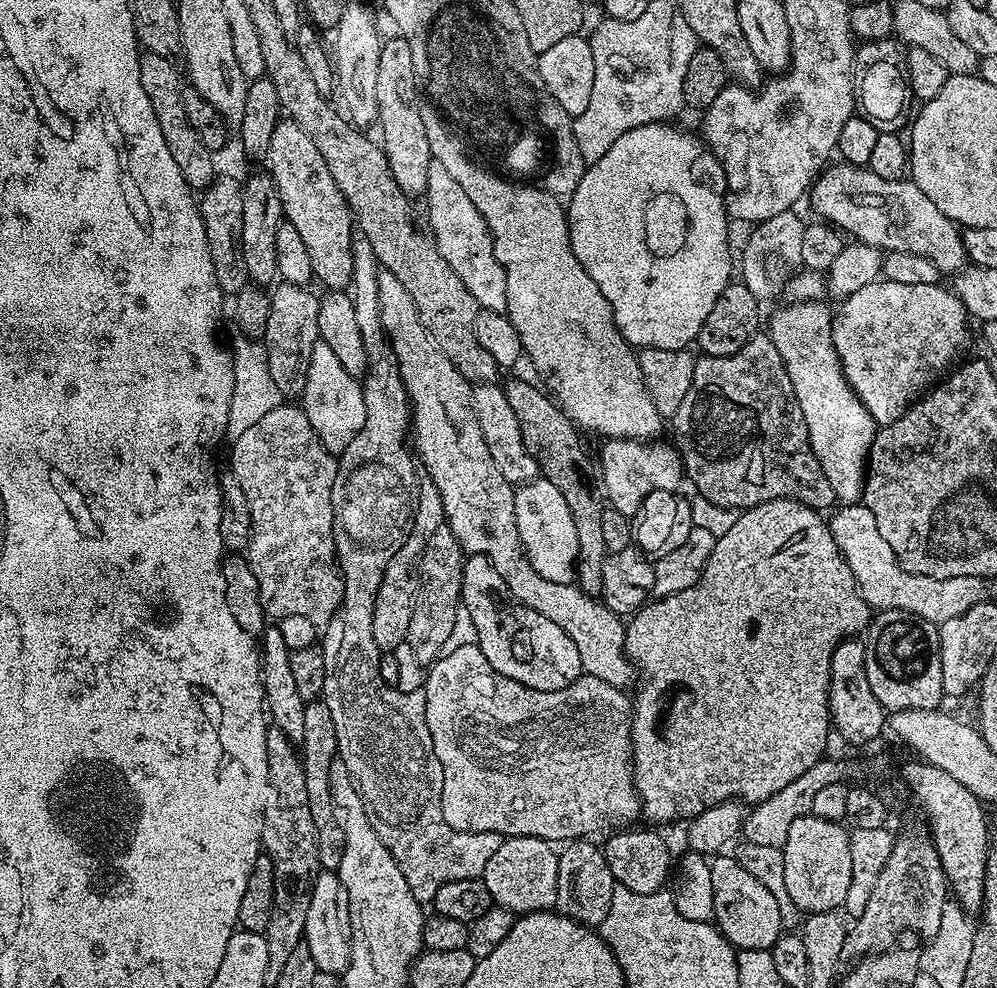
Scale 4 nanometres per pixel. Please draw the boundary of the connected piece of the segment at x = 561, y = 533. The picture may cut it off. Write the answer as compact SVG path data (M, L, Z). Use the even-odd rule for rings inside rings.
M543 478L519 485L515 493L514 514L518 534L534 570L538 570L542 578L550 578L550 582L573 583L578 558L578 530L574 530L574 518L570 514L570 506L566 506L566 498L562 498L558 489Z

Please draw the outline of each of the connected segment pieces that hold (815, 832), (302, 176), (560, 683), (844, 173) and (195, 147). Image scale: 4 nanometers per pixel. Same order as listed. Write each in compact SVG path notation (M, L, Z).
M811 813L798 818L790 826L783 846L785 877L783 893L806 914L839 909L850 888L851 855L849 833L837 821L818 818Z
M281 118L274 126L266 164L284 207L284 220L298 230L310 254L313 277L321 280L325 289L347 289L352 283L354 270L354 217L334 182L334 174L330 174L330 166L326 166L326 158L318 154L318 146L314 146L310 134L306 134L298 122Z
M469 555L465 559L460 602L462 607L470 610L470 618L474 621L476 631L476 643L479 644L482 654L486 654L486 662L490 662L490 666L494 666L498 674L514 678L514 682L522 682L522 686L530 686L534 690L562 690L582 675L578 646L570 642L570 634L566 634L562 626L554 626L550 618L542 618L538 610L530 610L530 606L522 606L517 600L513 600L506 590L506 582L502 582L502 574L494 570L486 557Z
M834 164L817 175L810 189L810 200L812 196L821 221L835 226L853 241L869 244L885 253L906 251L921 256L940 274L955 274L969 263L961 229L946 218L911 179L883 180L867 166Z
M145 51L140 57L140 77L142 90L146 90L146 98L150 98L150 106L154 106L158 126L162 126L162 138L166 138L166 147L174 162L178 162L178 170L182 170L182 178L193 190L206 190L212 184L218 169L214 161L214 154L198 138L194 126L190 126L190 118L186 118L186 106L182 106L182 94L186 87L182 79L182 72L175 68L173 61L167 56L159 56Z

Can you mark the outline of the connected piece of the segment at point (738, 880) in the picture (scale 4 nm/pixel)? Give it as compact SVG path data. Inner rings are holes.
M717 855L711 861L711 867L714 890L713 917L721 935L736 950L771 950L774 942L782 935L782 925L778 914L781 901L777 893L771 888L762 886L762 882L758 882L754 874L747 872L738 863L735 855Z

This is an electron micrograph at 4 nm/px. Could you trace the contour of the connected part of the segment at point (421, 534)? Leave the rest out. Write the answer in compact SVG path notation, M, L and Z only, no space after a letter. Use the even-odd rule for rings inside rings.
M421 475L418 479L418 506L414 514L414 522L406 542L390 558L390 566L386 566L386 574L382 574L382 586L378 586L374 598L374 614L372 615L372 629L374 642L379 646L381 653L392 654L398 646L402 646L408 639L410 618L414 618L416 605L416 590L418 587L418 569L420 555L426 550L426 542L430 542L430 534L444 524L444 511L442 510L442 496L438 494L438 486L430 477Z

